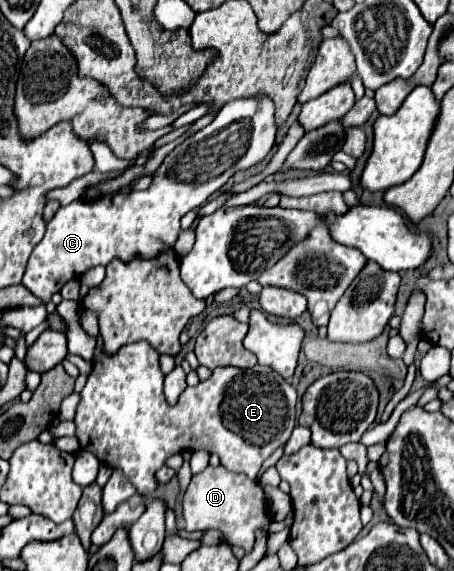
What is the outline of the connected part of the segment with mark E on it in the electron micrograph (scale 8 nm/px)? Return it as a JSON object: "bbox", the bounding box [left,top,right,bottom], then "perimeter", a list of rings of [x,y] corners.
{"bbox":[75,341,297,495],"perimeter":[[[147,341],[123,345],[117,353],[105,353],[97,345],[93,369],[77,405],[75,425],[81,449],[95,453],[101,463],[121,469],[145,495],[159,487],[155,473],[165,461],[175,453],[199,449],[199,441],[207,453],[217,447],[225,469],[257,477],[263,461],[289,439],[295,427],[295,401],[297,391],[287,379],[277,379],[273,369],[255,365],[253,369],[215,367],[209,379],[187,387],[179,401],[169,405],[163,395],[159,353]]]}

